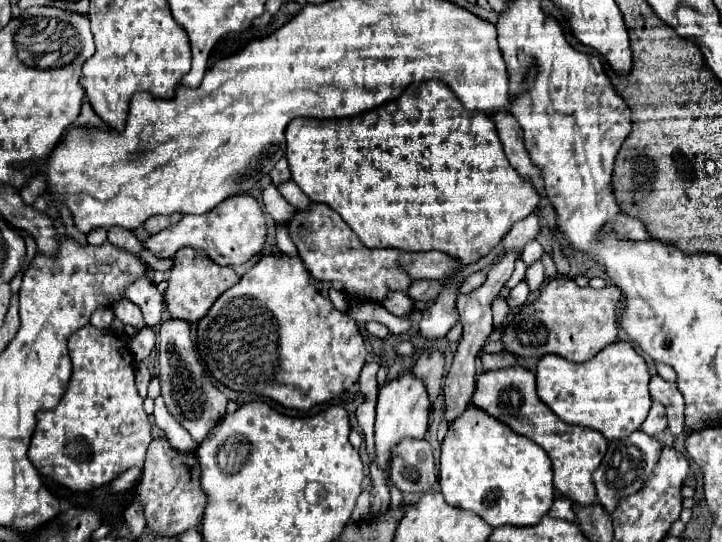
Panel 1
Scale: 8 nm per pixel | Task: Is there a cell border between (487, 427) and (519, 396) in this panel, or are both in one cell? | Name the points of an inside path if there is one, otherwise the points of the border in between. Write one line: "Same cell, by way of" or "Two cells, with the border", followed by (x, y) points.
Two cells, with the border (471, 405), (483, 411), (486, 415), (499, 420), (499, 422), (511, 428), (518, 435), (533, 440), (543, 450)

